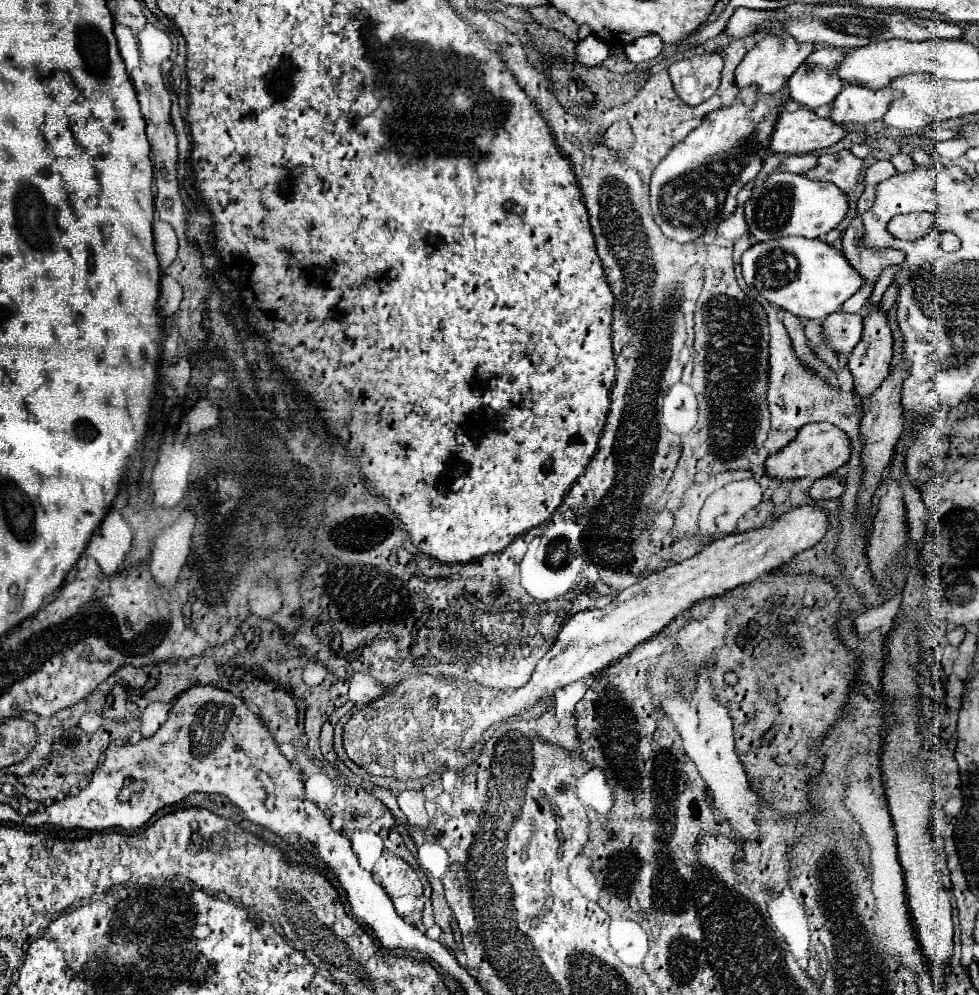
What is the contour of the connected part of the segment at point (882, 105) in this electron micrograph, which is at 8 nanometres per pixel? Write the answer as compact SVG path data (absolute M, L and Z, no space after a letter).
M845 84L833 102L831 118L837 124L869 124L883 118L897 96L893 88L871 90L857 84Z

